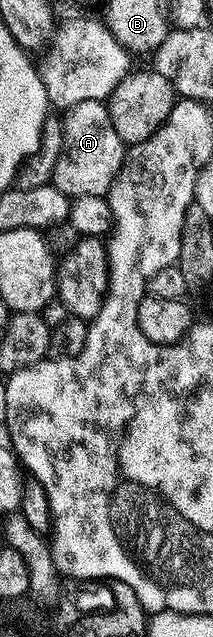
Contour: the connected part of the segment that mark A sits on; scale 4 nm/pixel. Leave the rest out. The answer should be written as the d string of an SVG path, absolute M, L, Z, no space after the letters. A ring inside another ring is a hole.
M90 100L69 107L61 118L61 155L50 183L70 199L82 195L105 196L124 161L126 146L118 138L104 101Z

